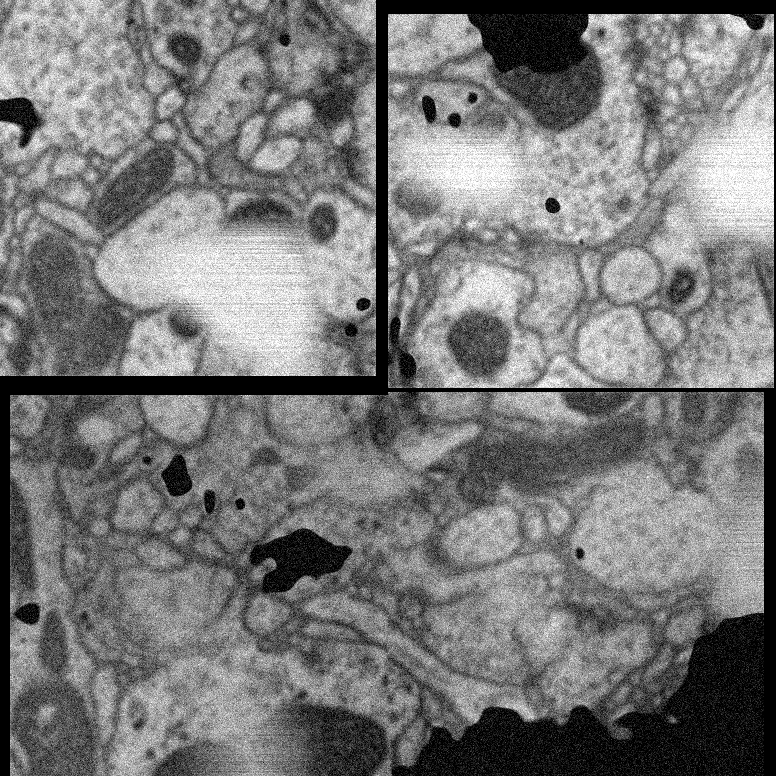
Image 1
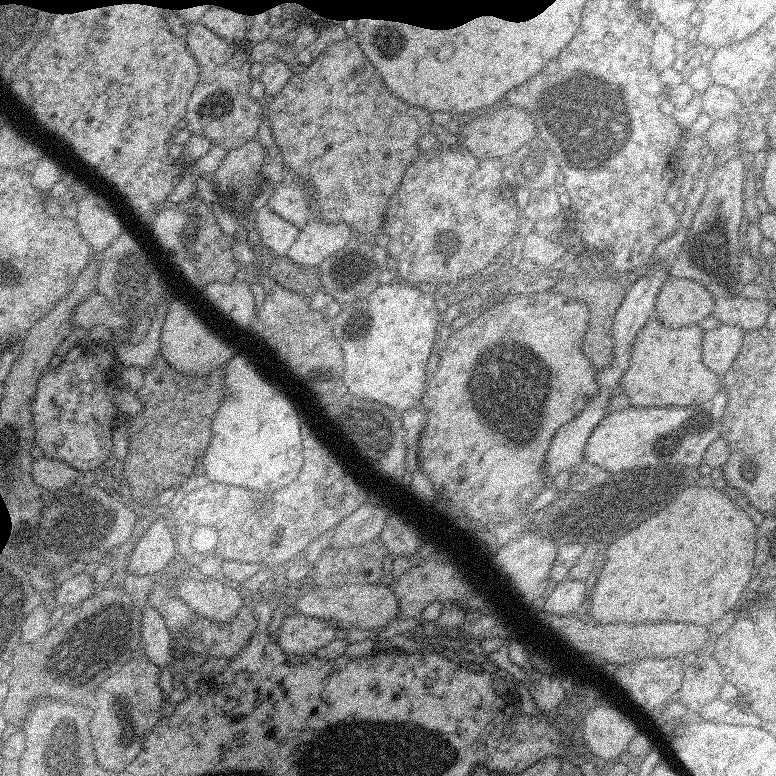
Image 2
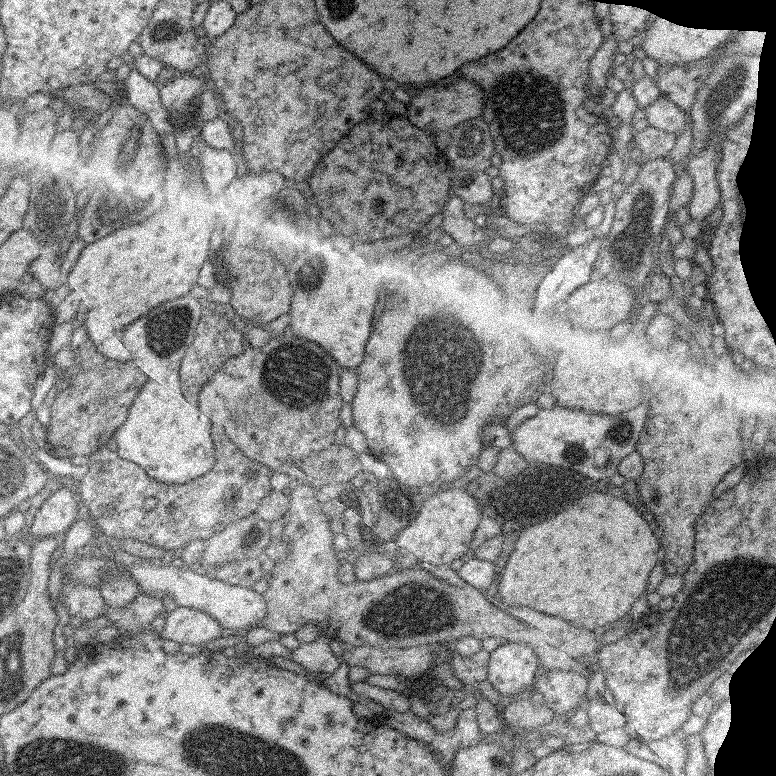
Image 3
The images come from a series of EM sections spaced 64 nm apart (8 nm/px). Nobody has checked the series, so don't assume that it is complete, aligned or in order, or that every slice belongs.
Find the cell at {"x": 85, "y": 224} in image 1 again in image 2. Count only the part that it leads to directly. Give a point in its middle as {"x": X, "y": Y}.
{"x": 102, "y": 231}

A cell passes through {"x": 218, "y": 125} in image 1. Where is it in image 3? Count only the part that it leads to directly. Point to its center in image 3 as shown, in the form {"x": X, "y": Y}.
{"x": 181, "y": 95}

